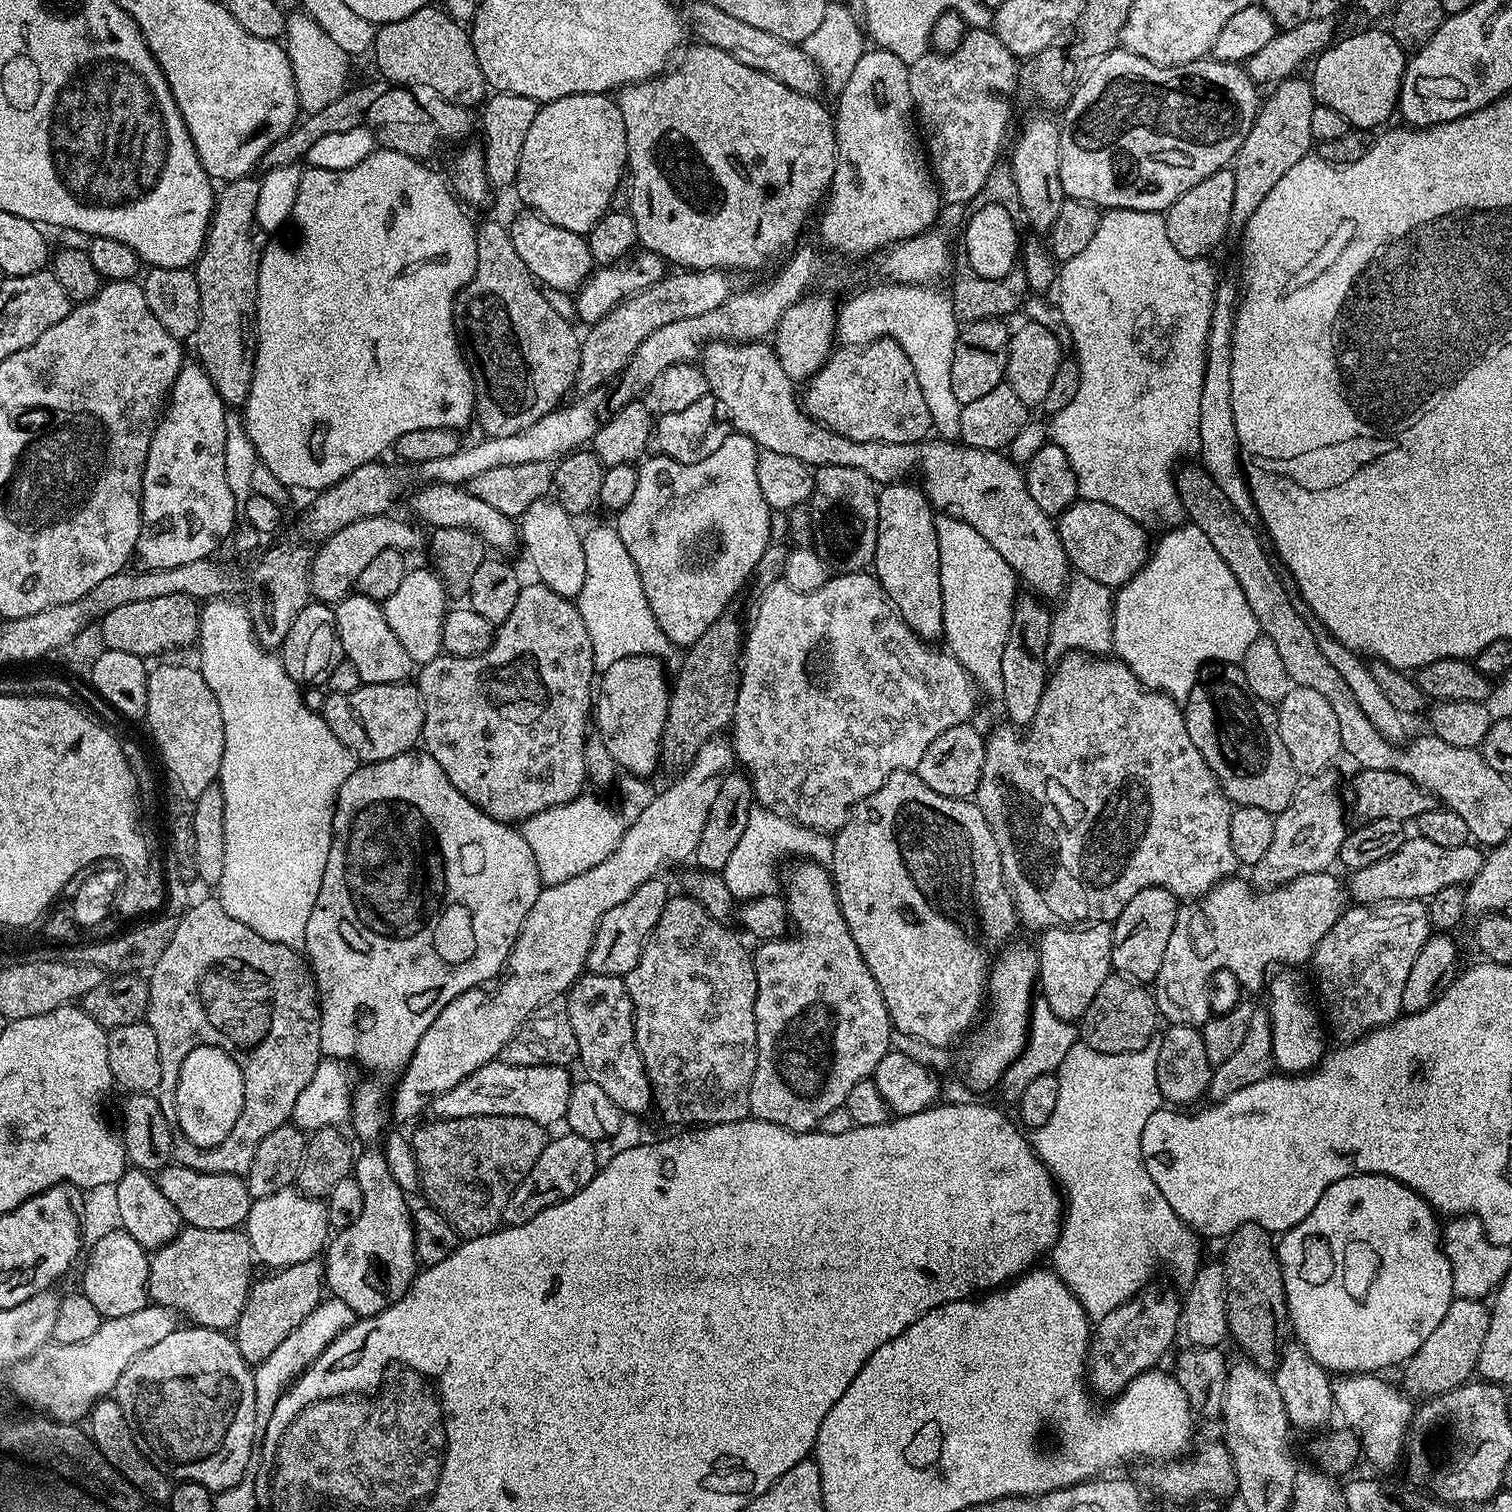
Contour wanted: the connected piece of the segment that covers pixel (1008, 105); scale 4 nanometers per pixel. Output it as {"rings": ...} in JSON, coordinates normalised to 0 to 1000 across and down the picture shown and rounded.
{"rings":[[[644,19],[638,21],[635,30],[625,37],[614,36],[602,43],[602,62],[605,79],[612,96],[615,113],[621,124],[625,136],[638,135],[643,132],[653,122],[653,116],[661,103],[667,79],[669,77],[669,63],[673,61],[673,38],[659,24],[658,21]]]}

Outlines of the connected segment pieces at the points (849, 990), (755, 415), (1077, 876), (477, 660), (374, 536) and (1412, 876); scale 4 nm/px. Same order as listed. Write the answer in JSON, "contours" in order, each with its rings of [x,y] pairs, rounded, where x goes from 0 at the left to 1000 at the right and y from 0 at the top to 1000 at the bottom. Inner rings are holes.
{"contours":[[[[528,568],[526,571],[527,572],[522,575],[519,583],[518,581],[517,587],[519,587],[518,589],[520,591],[521,605],[527,619],[522,618],[515,622],[506,622],[501,626],[503,628],[499,628],[499,630],[499,642],[501,649],[501,657],[499,663],[501,692],[500,692],[500,707],[496,718],[496,731],[497,732],[497,737],[499,740],[514,743],[521,746],[523,749],[536,749],[542,747],[544,739],[546,739],[546,737],[549,737],[549,734],[554,734],[558,731],[560,724],[562,724],[562,721],[567,716],[576,712],[581,702],[583,702],[583,700],[591,692],[591,681],[590,675],[587,672],[587,666],[583,660],[583,655],[581,652],[578,644],[575,644],[575,642],[562,618],[560,607],[556,603],[556,597],[553,593],[553,585],[550,584],[548,575],[544,572],[539,571],[537,569]]],[[[471,225],[464,231],[464,243],[467,247],[468,259],[473,262],[474,267],[480,273],[483,282],[492,288],[495,288],[500,293],[501,297],[528,303],[538,310],[544,308],[565,308],[565,311],[570,311],[570,313],[575,315],[580,321],[595,318],[600,315],[598,315],[600,312],[606,312],[608,314],[608,319],[611,327],[620,339],[626,340],[644,348],[644,351],[647,351],[647,353],[649,353],[649,356],[652,356],[652,358],[655,358],[655,361],[657,361],[657,364],[663,366],[663,369],[669,375],[673,382],[683,389],[682,391],[686,395],[691,397],[698,397],[703,395],[704,389],[708,383],[708,374],[701,358],[700,349],[697,346],[696,342],[692,341],[687,332],[681,329],[675,308],[671,306],[663,298],[641,296],[637,292],[622,290],[612,290],[607,294],[584,294],[580,291],[565,292],[557,287],[550,286],[532,272],[527,255],[524,249],[520,247],[520,245],[517,245],[517,239],[515,239],[511,228],[508,226]]],[[[707,431],[702,437],[698,437],[692,448],[688,466],[683,479],[677,485],[678,487],[674,487],[675,485],[671,481],[665,481],[653,485],[649,515],[647,517],[644,531],[649,536],[657,552],[657,557],[660,557],[664,582],[667,584],[667,589],[672,598],[672,605],[677,613],[678,611],[680,614],[692,615],[702,612],[717,612],[720,610],[737,610],[739,604],[742,604],[745,597],[747,597],[747,594],[750,594],[753,589],[759,587],[771,587],[781,596],[790,597],[803,585],[817,577],[815,576],[819,574],[819,569],[813,560],[815,532],[807,522],[800,507],[798,507],[795,499],[792,499],[792,493],[790,493],[787,489],[782,468],[774,462],[771,458],[763,458],[757,455],[755,450],[747,443],[747,440],[745,440],[739,435],[733,435],[730,433]]],[[[353,385],[347,386],[343,393],[343,398],[340,403],[337,403],[337,409],[327,416],[325,421],[325,427],[321,431],[315,434],[297,434],[292,433],[284,438],[277,442],[278,450],[276,454],[279,467],[280,468],[280,485],[280,494],[283,499],[295,509],[295,515],[300,517],[300,520],[313,533],[316,533],[322,540],[334,544],[346,544],[358,536],[364,536],[366,533],[372,533],[377,530],[380,527],[387,523],[386,519],[390,515],[388,512],[388,496],[386,491],[390,483],[390,474],[393,471],[393,447],[392,444],[394,442],[393,438],[393,430],[390,427],[390,419],[388,417],[388,411],[385,411],[385,406],[383,402],[376,395],[368,393],[360,386]]],[[[260,340],[239,343],[237,345],[231,345],[231,348],[226,348],[221,354],[211,360],[212,362],[206,368],[205,376],[205,392],[211,399],[222,401],[235,390],[239,377],[253,364],[263,364],[268,366],[280,363],[282,360],[282,352],[280,349],[274,349]]],[[[937,552],[935,556],[929,555],[929,559],[922,565],[911,570],[906,570],[906,573],[896,575],[892,579],[894,580],[890,582],[890,590],[899,599],[915,598],[916,595],[944,596],[958,586],[970,586],[972,584],[978,575],[980,575],[981,567],[982,564],[974,557],[964,561],[957,561]]]]}

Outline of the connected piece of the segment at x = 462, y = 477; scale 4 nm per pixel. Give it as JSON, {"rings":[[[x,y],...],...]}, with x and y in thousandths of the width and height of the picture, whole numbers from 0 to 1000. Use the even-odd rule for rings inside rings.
{"rings":[[[399,259],[388,259],[382,264],[384,265],[378,268],[376,267],[356,276],[353,282],[348,282],[348,284],[343,287],[317,290],[315,294],[312,294],[310,296],[310,294],[306,295],[303,298],[296,299],[292,303],[277,305],[274,308],[275,315],[278,319],[284,320],[309,321],[313,316],[316,316],[316,313],[319,313],[321,311],[327,311],[329,308],[345,308],[348,306],[361,307],[370,305],[376,300],[386,297],[392,292],[400,274],[401,262]]]}

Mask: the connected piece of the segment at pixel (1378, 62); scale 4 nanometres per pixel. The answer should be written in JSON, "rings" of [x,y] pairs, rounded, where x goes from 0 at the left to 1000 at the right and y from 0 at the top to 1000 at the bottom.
{"rings":[[[905,19],[895,24],[888,24],[870,38],[866,50],[868,62],[872,68],[885,73],[885,75],[888,75],[888,78],[890,78],[895,85],[912,85],[919,81],[917,79],[921,74],[922,77],[926,68],[929,33],[925,30],[920,21],[916,19],[915,21],[913,19]]]}

